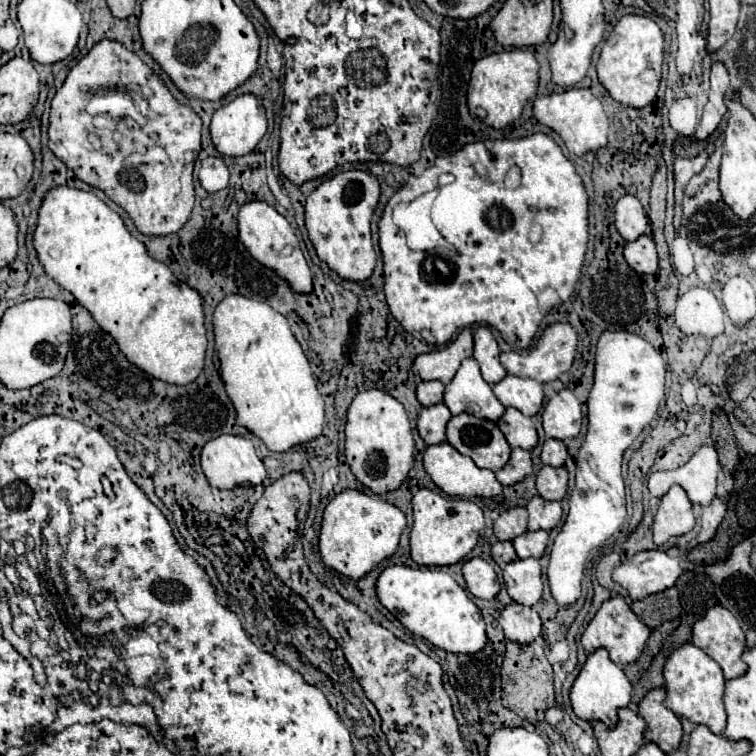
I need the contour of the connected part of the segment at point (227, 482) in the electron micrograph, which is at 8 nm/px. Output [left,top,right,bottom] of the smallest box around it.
[201,436,265,488]

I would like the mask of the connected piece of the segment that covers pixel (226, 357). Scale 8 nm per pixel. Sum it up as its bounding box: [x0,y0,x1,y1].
[213,294,325,452]

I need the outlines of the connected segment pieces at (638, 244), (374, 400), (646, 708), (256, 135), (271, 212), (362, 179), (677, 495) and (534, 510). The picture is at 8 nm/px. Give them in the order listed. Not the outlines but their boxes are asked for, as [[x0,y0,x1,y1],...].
[[625,236,659,274],[345,390,415,496],[639,688,683,754],[209,94,267,156],[237,202,313,294],[305,170,379,282],[653,484,695,544],[527,496,561,530]]

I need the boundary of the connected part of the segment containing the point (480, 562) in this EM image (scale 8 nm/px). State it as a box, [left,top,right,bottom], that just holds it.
[463,558,501,600]

